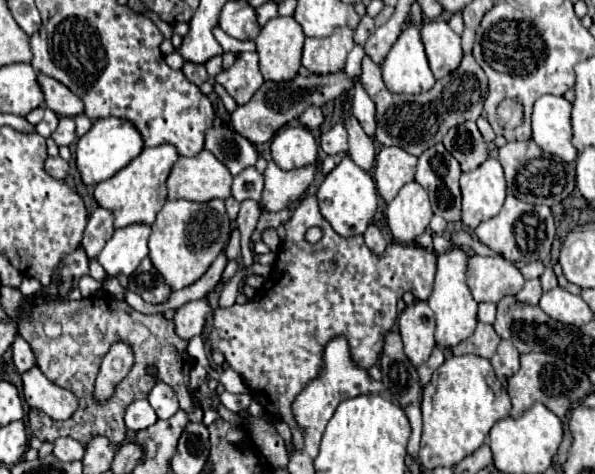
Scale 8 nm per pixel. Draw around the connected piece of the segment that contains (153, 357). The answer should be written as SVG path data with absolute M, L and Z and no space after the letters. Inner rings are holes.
M92 296L80 302L56 300L48 306L34 306L28 312L28 318L20 324L20 336L32 346L36 364L42 370L42 374L50 382L72 390L80 398L80 410L68 422L52 422L46 426L38 410L30 410L28 424L32 428L32 434L42 442L54 442L56 438L70 436L86 446L92 440L92 436L102 434L110 442L122 444L126 440L124 412L128 404L146 398L156 382L166 382L176 392L180 400L180 410L190 414L192 422L202 422L202 410L194 406L192 396L188 392L188 372L194 366L194 360L186 352L188 340L182 340L176 334L174 322L166 320L164 314L140 314L132 310L126 302L108 296L104 298ZM44 326L60 326L60 328L58 334L48 334ZM114 342L124 342L132 348L134 366L128 372L128 376L116 386L114 396L106 404L96 404L92 396L94 388L92 384L96 380L104 354L110 350ZM148 366L156 368L156 376L148 374Z

